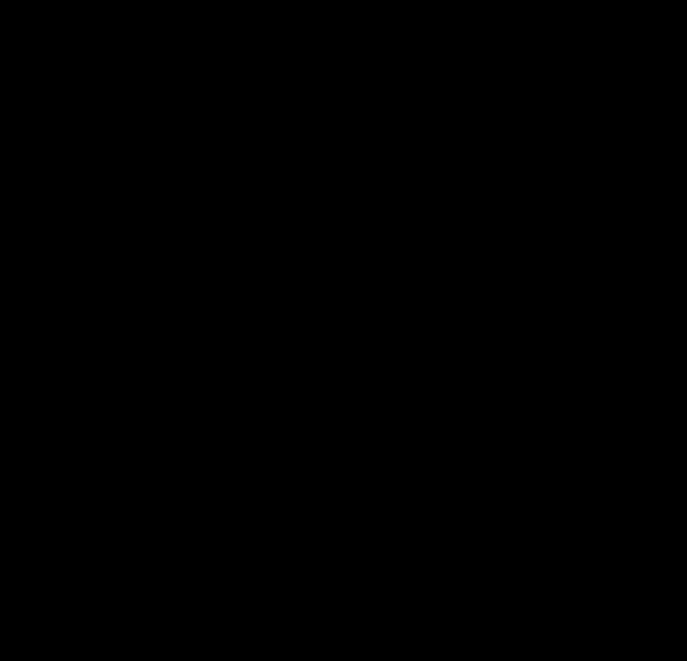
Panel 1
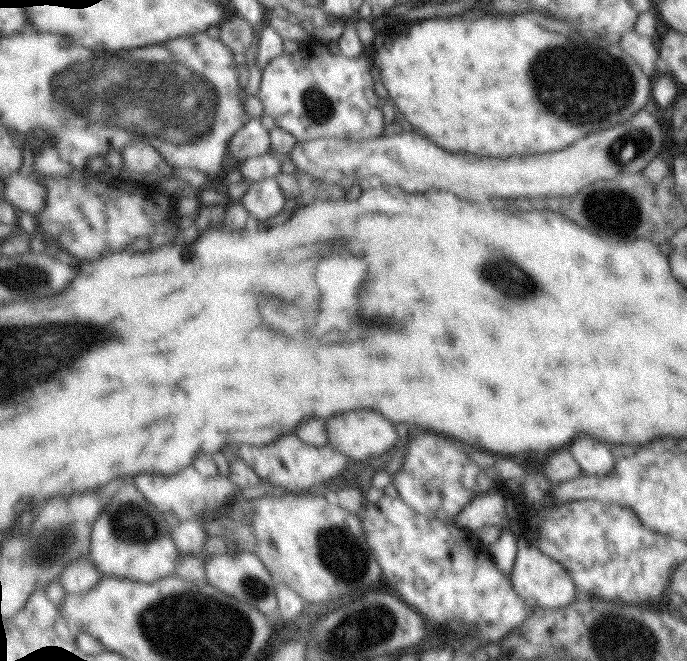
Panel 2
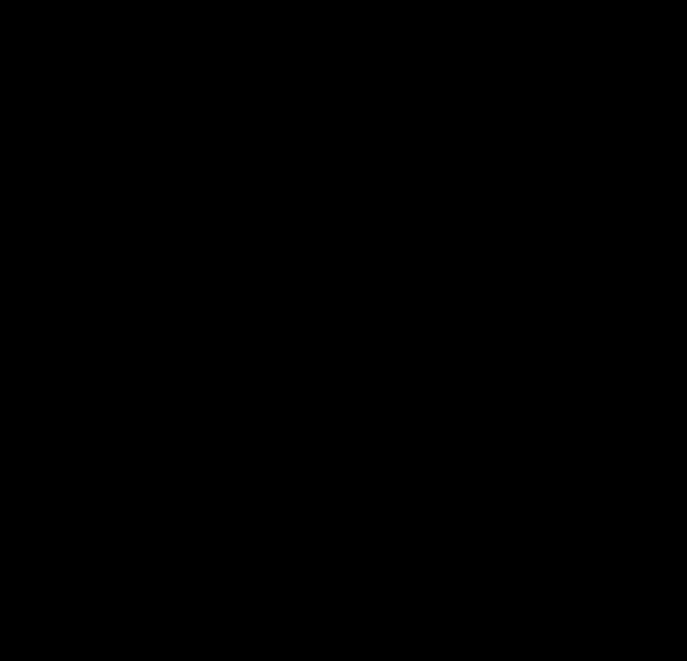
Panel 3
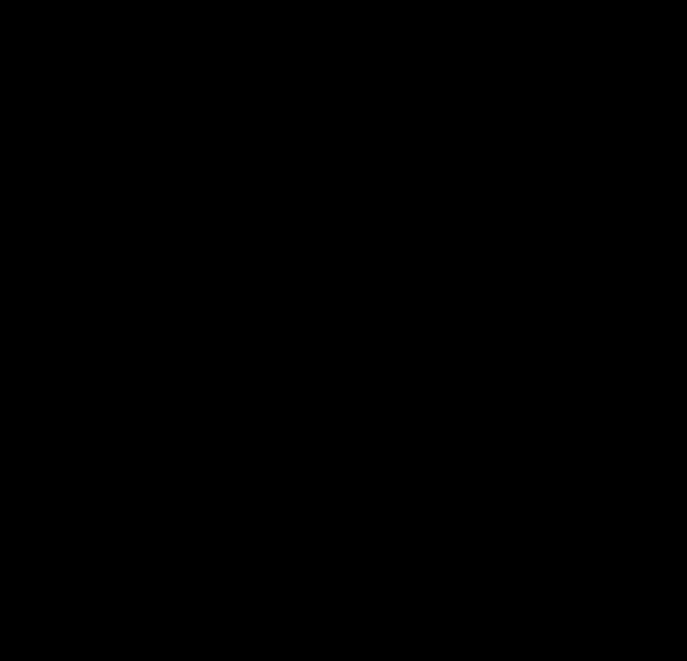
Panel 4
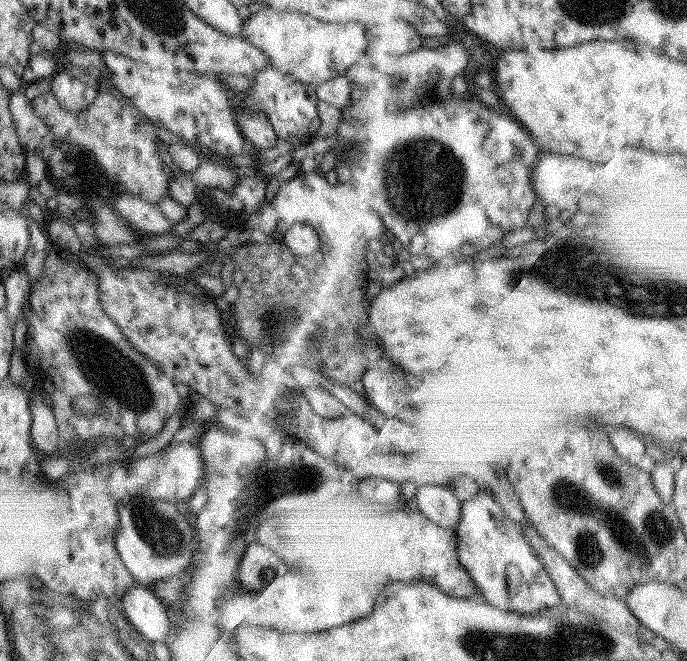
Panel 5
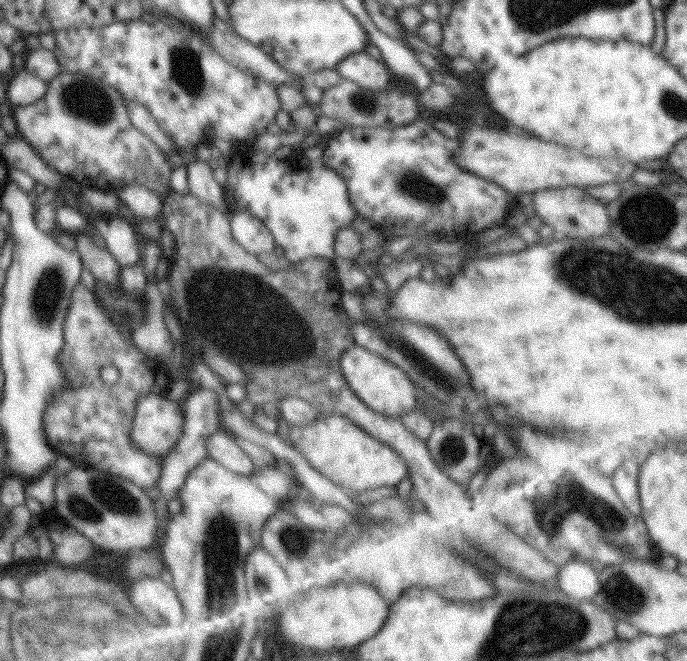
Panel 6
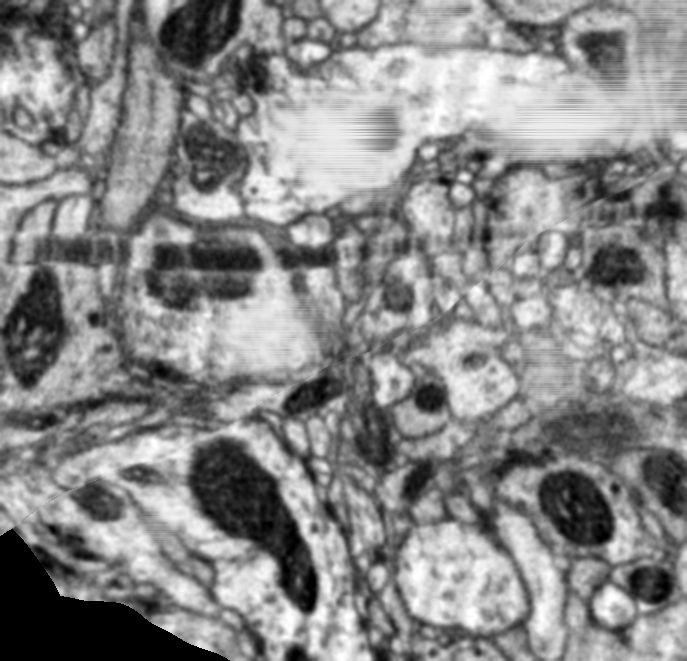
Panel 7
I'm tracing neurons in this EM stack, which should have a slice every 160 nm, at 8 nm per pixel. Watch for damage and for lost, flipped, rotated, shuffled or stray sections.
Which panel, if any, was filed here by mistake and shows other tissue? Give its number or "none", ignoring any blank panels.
7

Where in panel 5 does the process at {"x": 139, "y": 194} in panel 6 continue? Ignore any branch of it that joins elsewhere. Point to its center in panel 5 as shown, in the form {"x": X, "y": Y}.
{"x": 141, "y": 214}

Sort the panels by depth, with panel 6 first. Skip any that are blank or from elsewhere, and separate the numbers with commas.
6, 5, 2

